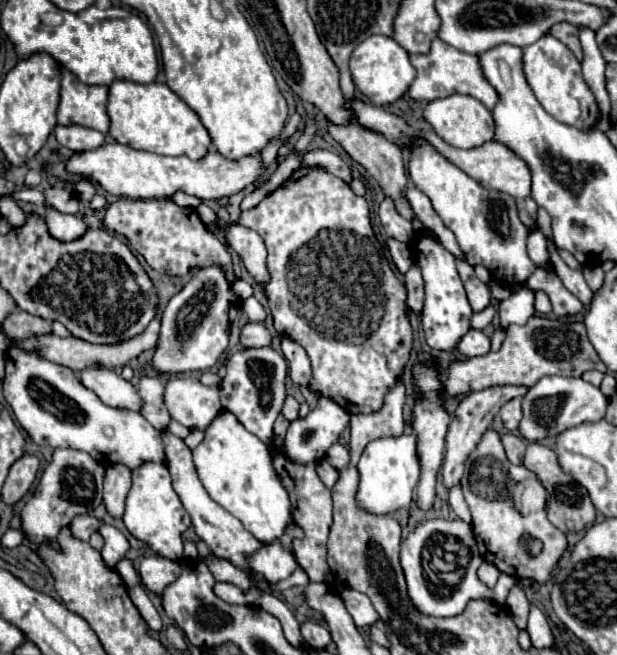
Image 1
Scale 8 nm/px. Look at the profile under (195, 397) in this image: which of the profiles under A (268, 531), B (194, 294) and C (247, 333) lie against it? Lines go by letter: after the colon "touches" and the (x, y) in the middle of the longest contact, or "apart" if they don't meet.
A: touches (213, 420)
B: touches (183, 374)
C: apart

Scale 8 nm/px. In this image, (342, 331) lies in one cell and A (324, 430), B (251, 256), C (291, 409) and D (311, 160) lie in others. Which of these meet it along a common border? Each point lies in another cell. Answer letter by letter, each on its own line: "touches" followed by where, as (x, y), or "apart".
A: touches (336, 402)
B: touches (265, 247)
C: apart
D: touches (327, 171)

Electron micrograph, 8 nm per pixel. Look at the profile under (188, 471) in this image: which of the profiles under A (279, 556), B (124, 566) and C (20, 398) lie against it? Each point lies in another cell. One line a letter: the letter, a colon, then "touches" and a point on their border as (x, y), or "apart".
A: touches (247, 556)
B: apart
C: touches (163, 447)

